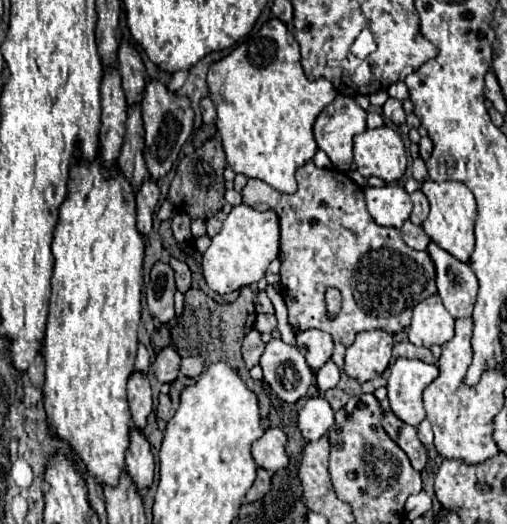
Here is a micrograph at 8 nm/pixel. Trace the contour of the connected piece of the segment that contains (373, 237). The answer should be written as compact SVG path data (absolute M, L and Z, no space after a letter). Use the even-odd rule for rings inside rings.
M308 161L298 169L296 179L298 193L294 195L280 193L258 179L250 179L242 189L246 205L258 211L272 211L280 221L280 287L288 307L288 321L298 327L296 333L320 329L330 333L336 343L350 347L354 337L362 331L384 329L388 333L396 333L408 327L414 305L436 293L436 273L428 253L410 249L402 241L398 229L378 225L366 209L364 189L358 187L346 173L338 169L318 169L312 161ZM328 287L336 287L342 293L342 309L336 319L328 319L326 313L324 291Z

